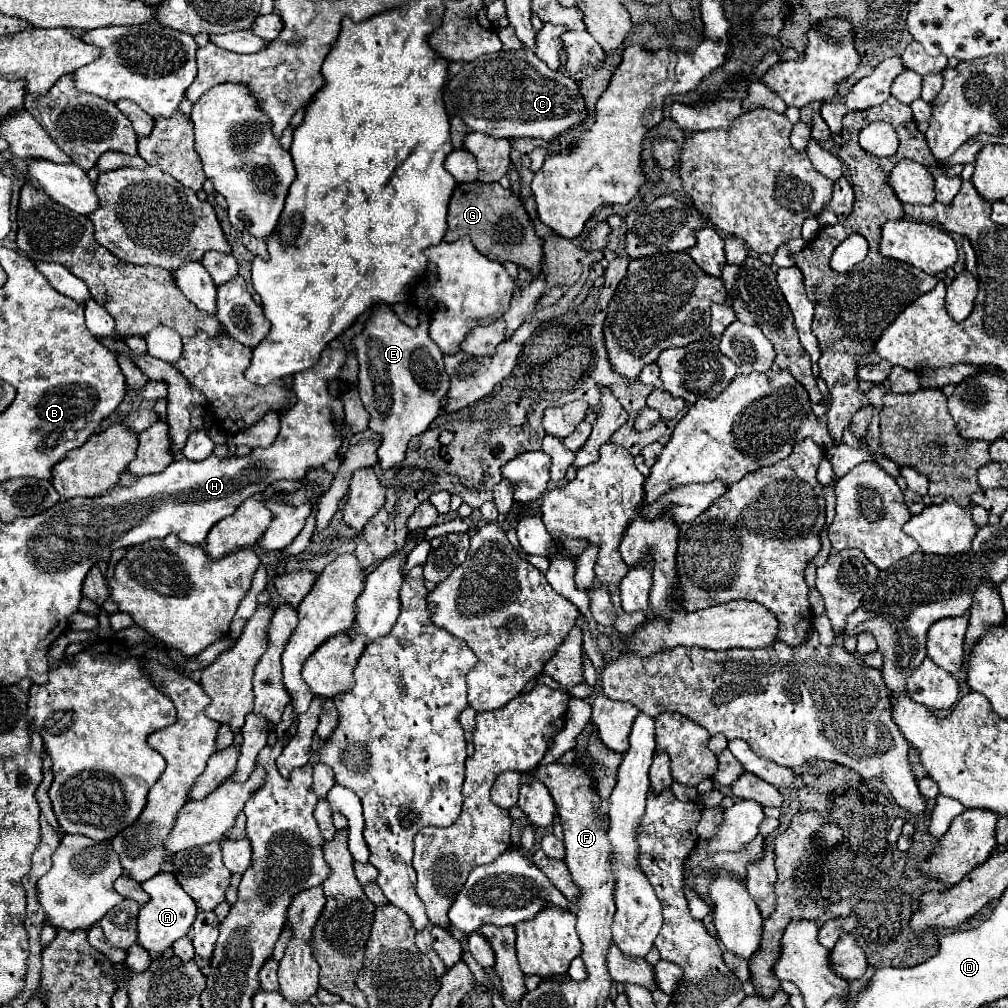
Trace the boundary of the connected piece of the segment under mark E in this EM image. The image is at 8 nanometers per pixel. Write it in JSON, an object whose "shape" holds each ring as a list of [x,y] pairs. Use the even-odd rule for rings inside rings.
{"shape":[[[379,304],[375,306],[375,314],[369,318],[363,334],[353,340],[359,358],[359,394],[365,410],[369,412],[369,430],[381,436],[381,446],[377,450],[379,468],[385,472],[395,464],[405,460],[407,444],[413,436],[425,432],[429,424],[439,416],[441,402],[449,390],[449,378],[443,370],[443,354],[439,346],[429,338],[429,316],[424,312],[423,320],[415,330],[403,324],[391,306]]]}

